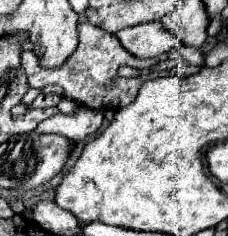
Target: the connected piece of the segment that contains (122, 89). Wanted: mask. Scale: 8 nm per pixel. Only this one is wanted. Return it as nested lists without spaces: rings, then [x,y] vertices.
[[[90,22],[78,24],[78,46],[72,52],[72,58],[68,58],[58,68],[44,68],[36,54],[32,54],[30,50],[22,52],[22,66],[24,66],[24,72],[26,72],[32,88],[42,90],[44,86],[56,84],[64,90],[64,98],[74,100],[76,104],[88,106],[94,110],[106,110],[106,108],[120,110],[136,98],[144,78],[120,78],[118,68],[122,64],[138,68],[138,66],[142,66],[138,62],[140,60],[136,56],[132,56],[128,50],[122,48],[122,44],[118,42],[118,38],[114,34],[100,30]]]

